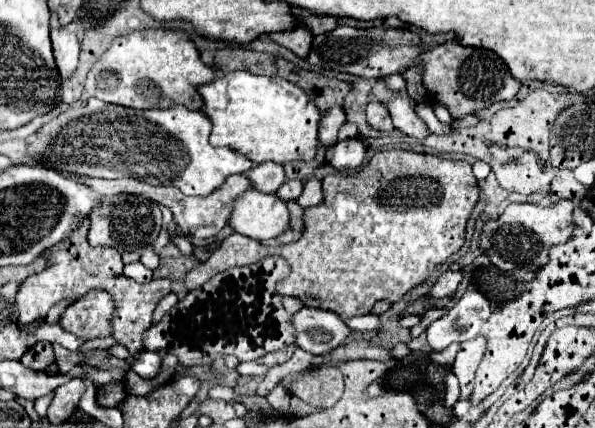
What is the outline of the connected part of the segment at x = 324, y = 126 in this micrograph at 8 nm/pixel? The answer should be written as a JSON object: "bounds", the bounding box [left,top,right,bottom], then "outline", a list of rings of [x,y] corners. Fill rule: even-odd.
{"bounds":[319,108,345,148],"outline":[[[331,108],[319,124],[319,140],[325,148],[331,148],[337,142],[337,132],[345,124],[345,112],[343,108]]]}

